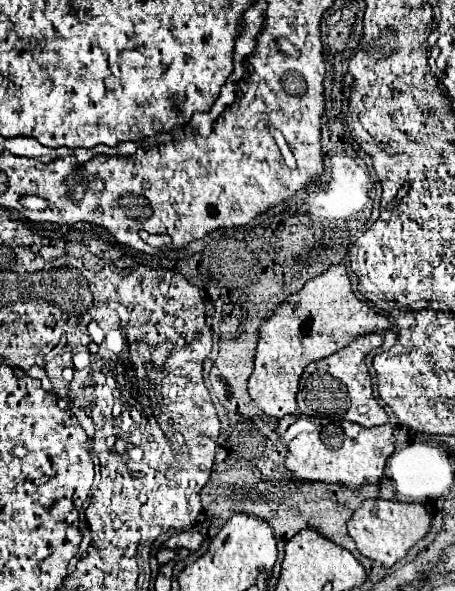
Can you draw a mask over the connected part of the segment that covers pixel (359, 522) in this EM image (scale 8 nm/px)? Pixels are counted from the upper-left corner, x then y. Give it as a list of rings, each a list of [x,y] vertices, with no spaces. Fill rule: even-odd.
[[[366,499],[354,511],[348,521],[348,533],[356,541],[358,551],[374,561],[384,563],[384,567],[392,567],[406,551],[426,535],[430,527],[430,515],[420,503],[406,501],[386,501],[386,499]]]

